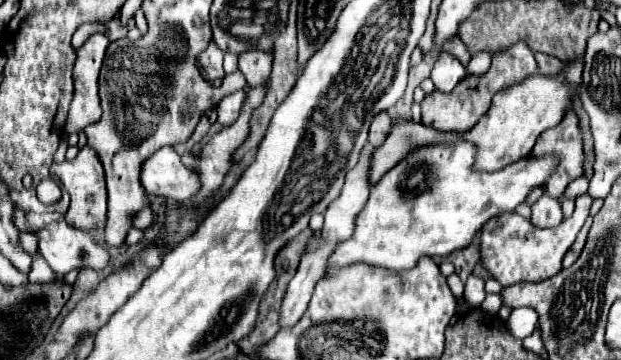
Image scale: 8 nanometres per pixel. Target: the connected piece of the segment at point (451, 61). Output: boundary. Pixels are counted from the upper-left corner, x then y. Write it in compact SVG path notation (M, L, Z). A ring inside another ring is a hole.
M445 52L445 54L439 54L431 72L431 80L435 84L435 90L449 94L465 78L465 74L467 74L465 66L457 58Z

